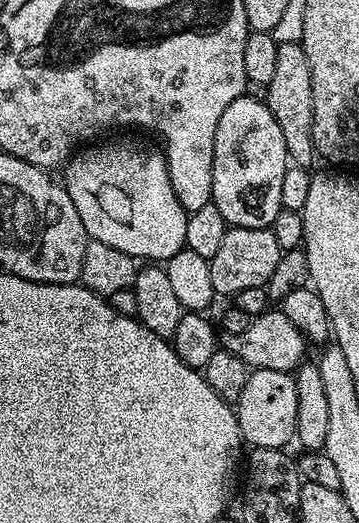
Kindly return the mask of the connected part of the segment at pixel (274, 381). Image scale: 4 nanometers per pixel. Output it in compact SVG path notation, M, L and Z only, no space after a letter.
M263 369L250 370L247 385L243 385L243 393L239 393L235 404L241 438L250 448L276 447L284 448L284 443L293 443L295 429L295 413L299 413L299 393L295 389L293 375L288 371Z

